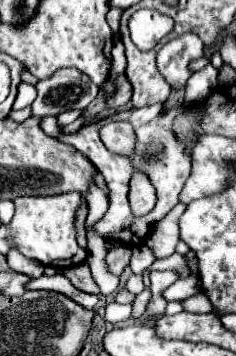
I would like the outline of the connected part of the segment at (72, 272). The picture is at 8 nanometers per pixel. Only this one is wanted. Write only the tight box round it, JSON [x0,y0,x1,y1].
[63,262,99,294]

